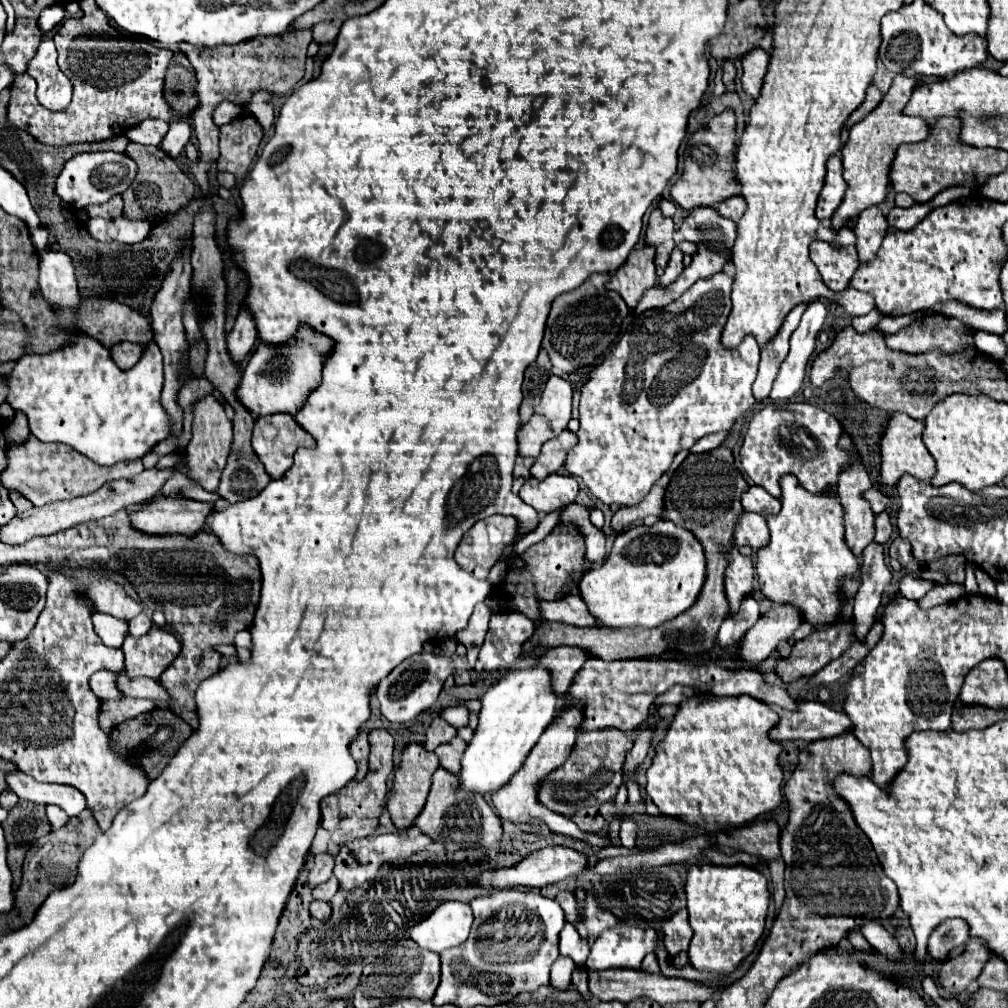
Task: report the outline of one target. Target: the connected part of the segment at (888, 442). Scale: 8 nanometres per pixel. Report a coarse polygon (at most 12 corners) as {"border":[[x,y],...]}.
{"border":[[888,416],[880,436],[880,478],[930,480],[934,458],[922,420]]}

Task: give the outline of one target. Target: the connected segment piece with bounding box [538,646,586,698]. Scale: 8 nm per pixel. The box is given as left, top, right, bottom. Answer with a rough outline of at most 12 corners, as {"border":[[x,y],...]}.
{"border":[[548,648],[538,664],[548,668],[552,690],[562,698],[586,652]]}

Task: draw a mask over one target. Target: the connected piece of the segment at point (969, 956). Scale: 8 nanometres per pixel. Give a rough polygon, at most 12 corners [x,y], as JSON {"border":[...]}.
{"border":[[980,938],[946,960],[940,982],[952,994],[976,982],[992,956]]}

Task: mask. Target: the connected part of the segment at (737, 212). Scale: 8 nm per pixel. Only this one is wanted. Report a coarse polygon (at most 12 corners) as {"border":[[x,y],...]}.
{"border":[[742,196],[724,200],[716,210],[738,222],[744,216],[746,200]]}

